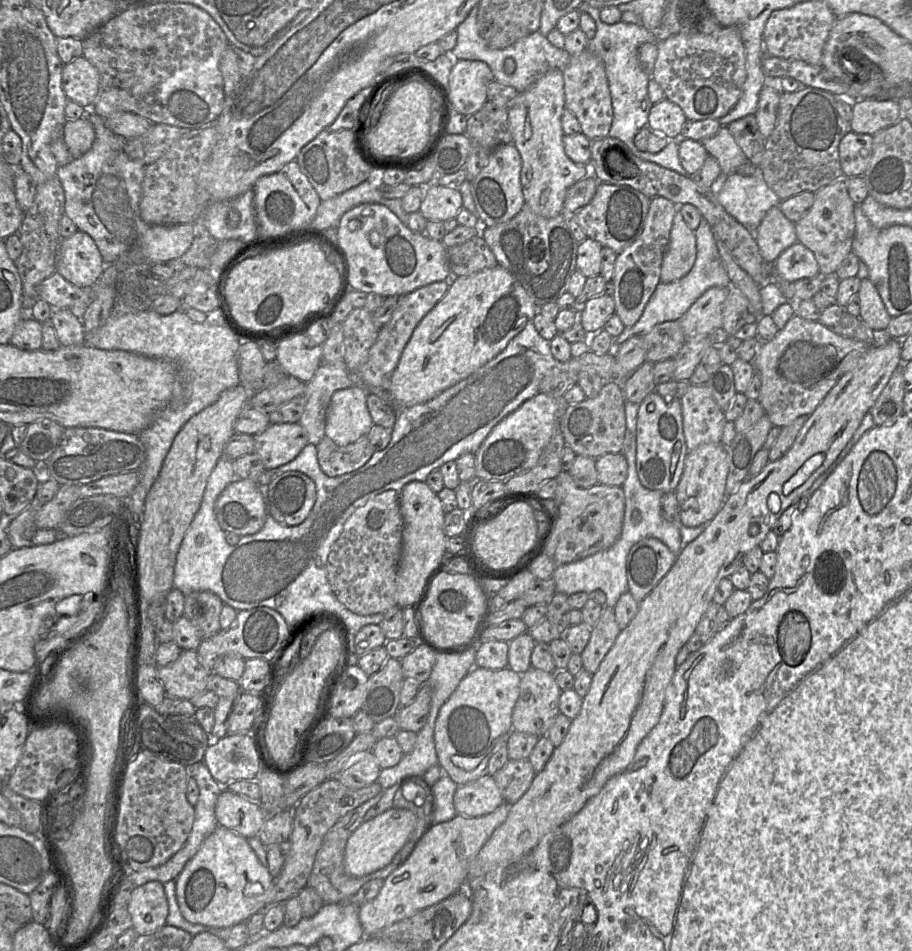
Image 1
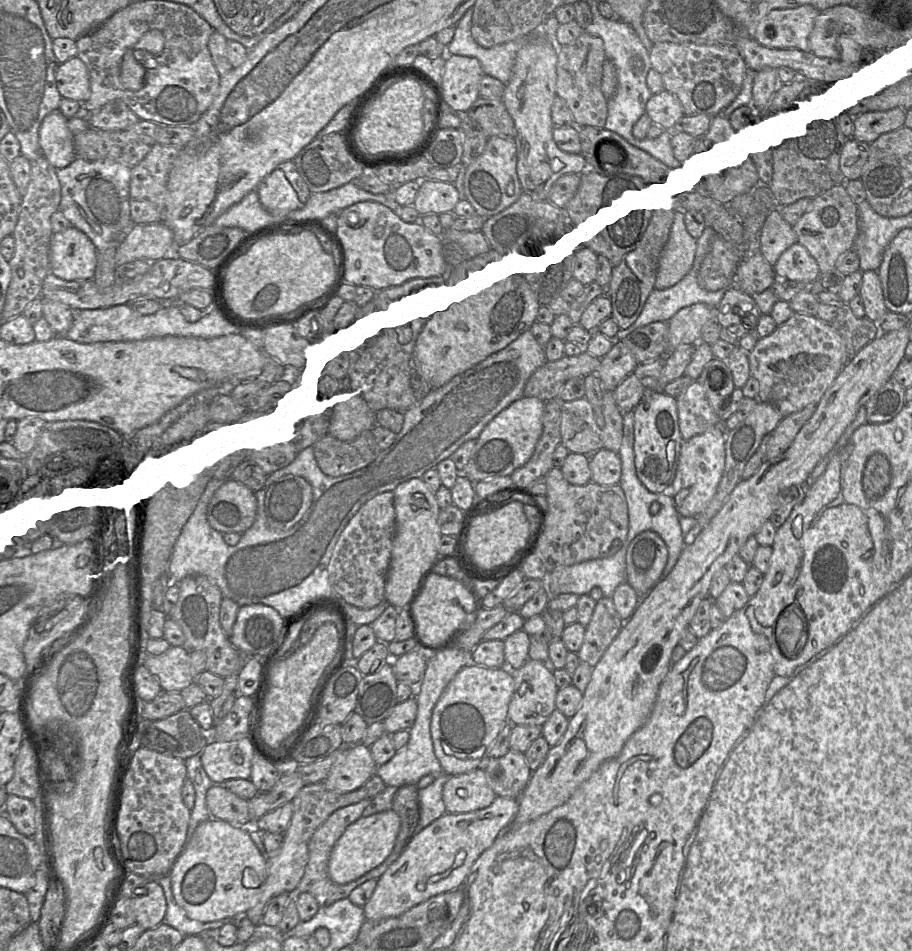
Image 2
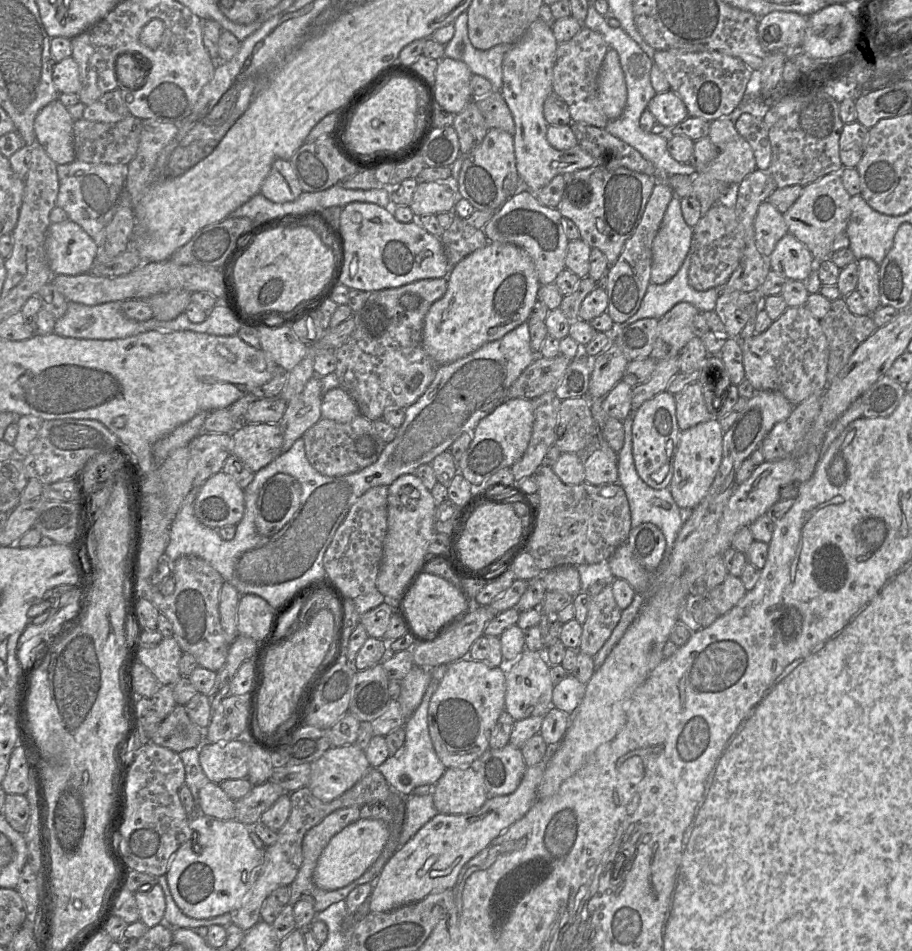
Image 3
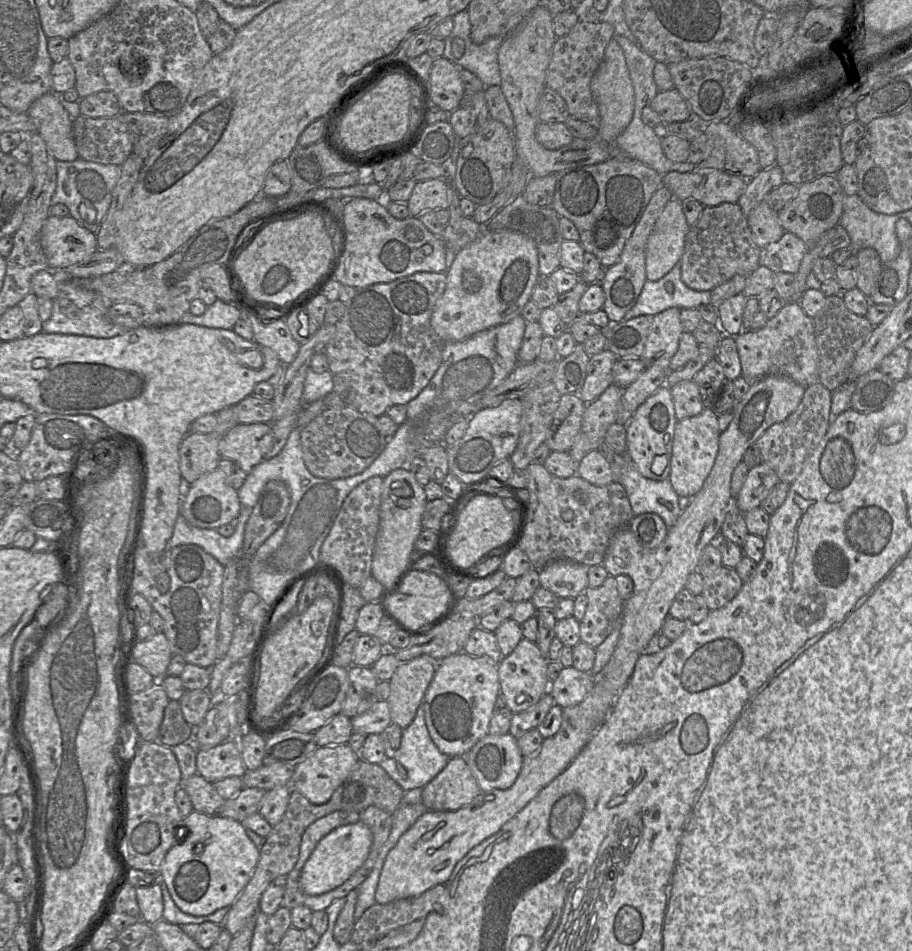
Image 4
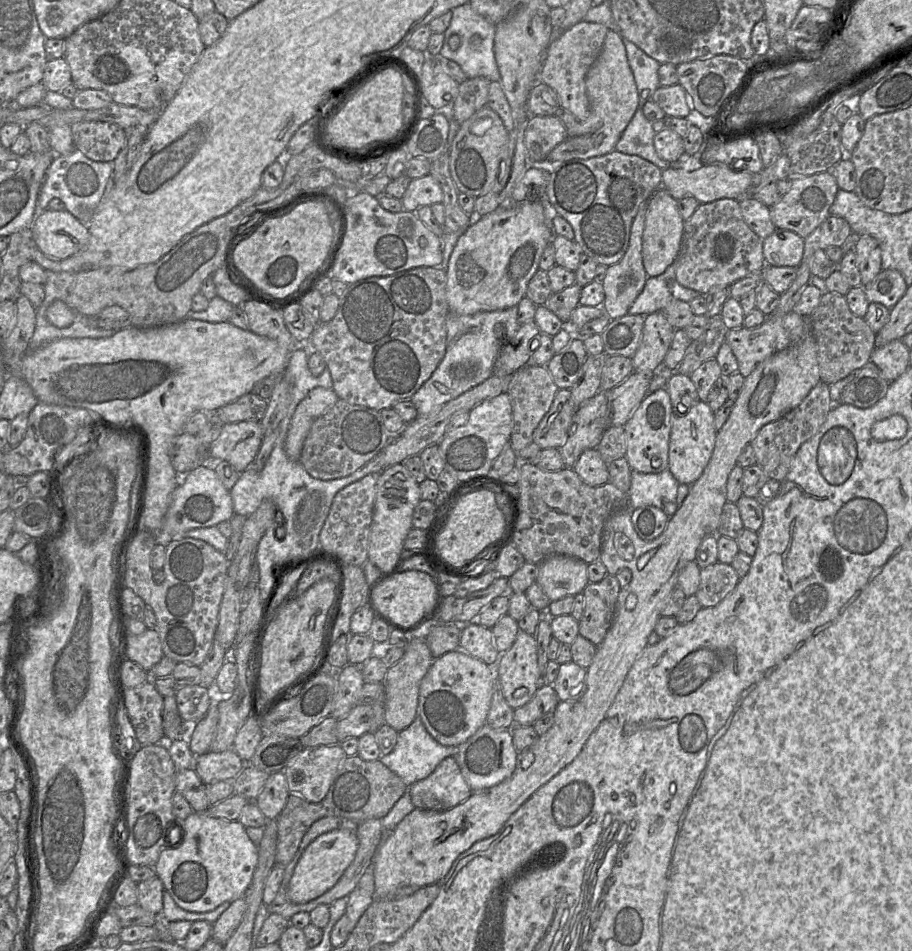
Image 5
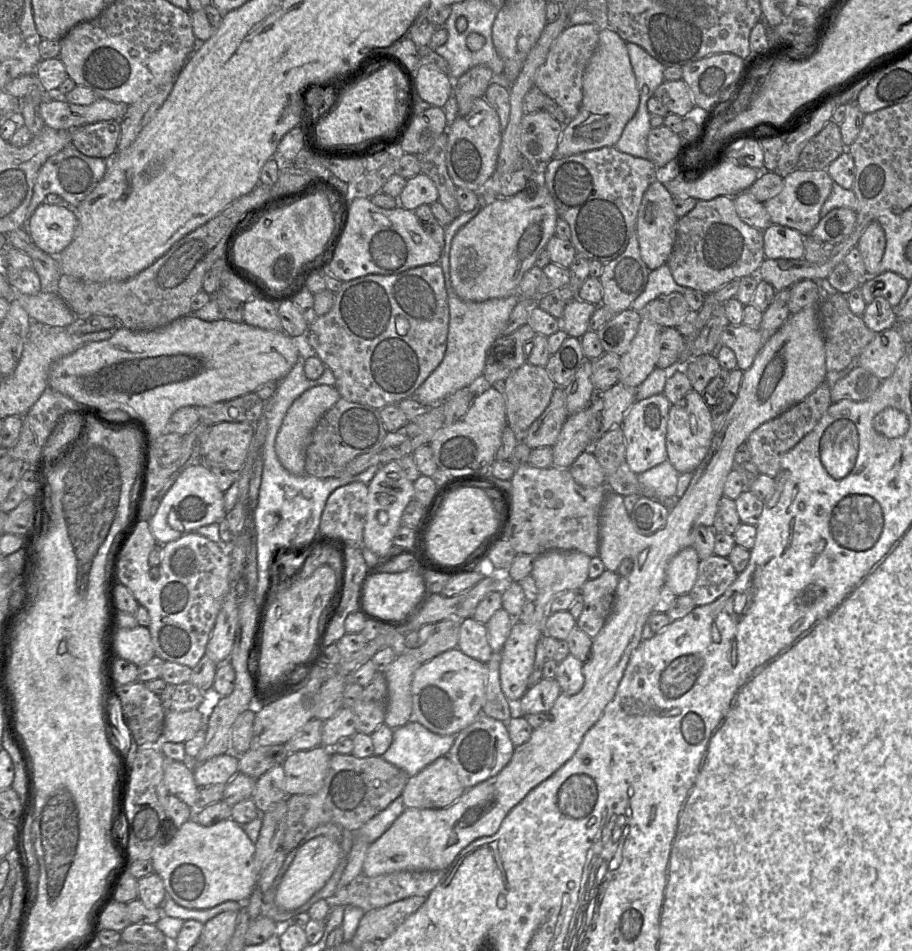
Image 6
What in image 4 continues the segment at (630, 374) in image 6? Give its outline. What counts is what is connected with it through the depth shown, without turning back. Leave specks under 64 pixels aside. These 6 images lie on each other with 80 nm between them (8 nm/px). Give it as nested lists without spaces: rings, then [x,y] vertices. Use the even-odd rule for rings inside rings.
[[[673,307],[652,317],[644,352],[640,359],[650,367],[652,365],[669,366],[676,354],[683,327],[680,320],[681,309]]]

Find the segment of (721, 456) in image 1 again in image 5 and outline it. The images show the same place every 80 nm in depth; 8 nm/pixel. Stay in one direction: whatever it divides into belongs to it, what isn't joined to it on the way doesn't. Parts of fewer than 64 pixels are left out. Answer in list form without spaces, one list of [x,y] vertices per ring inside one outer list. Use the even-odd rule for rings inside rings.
[[[698,401],[685,415],[673,413],[669,440],[669,470],[679,484],[693,484],[708,465],[716,441],[714,412],[708,404]]]

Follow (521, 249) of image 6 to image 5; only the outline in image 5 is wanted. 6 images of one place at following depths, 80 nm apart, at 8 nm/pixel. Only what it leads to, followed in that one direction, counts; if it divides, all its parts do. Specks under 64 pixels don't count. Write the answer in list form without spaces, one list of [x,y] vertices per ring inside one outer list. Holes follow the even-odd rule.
[[[546,201],[503,205],[483,215],[459,237],[448,262],[446,299],[449,312],[472,315],[517,306],[525,297],[541,255],[554,236]]]

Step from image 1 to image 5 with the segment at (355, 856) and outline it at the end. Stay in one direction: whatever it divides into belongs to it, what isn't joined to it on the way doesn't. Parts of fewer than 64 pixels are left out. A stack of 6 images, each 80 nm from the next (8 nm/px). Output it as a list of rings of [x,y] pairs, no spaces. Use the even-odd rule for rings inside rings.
[[[342,827],[325,833],[311,842],[302,853],[287,889],[288,899],[295,904],[307,903],[331,889],[355,858],[358,838],[353,828]]]

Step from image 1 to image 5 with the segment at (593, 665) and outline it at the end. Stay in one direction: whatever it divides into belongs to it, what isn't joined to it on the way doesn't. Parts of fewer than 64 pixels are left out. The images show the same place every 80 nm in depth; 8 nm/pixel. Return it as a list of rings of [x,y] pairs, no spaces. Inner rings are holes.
[[[607,574],[600,582],[588,583],[583,590],[584,612],[579,634],[598,646],[612,625],[620,585],[615,575]]]

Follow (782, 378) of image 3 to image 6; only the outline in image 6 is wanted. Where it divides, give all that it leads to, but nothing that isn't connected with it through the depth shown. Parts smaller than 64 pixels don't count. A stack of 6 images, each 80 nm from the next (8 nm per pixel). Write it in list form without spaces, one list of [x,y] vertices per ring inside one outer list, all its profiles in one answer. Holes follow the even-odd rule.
[[[728,324],[720,338],[720,346],[730,348],[737,360],[737,368],[748,370],[768,339],[764,339],[760,329],[752,329],[743,324]]]

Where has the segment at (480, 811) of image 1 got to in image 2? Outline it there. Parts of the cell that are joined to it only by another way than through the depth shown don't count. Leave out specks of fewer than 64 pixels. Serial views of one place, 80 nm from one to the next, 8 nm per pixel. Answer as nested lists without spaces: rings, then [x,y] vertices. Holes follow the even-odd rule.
[[[482,769],[449,776],[442,798],[447,813],[460,814],[484,809],[492,804],[496,794],[489,786]]]

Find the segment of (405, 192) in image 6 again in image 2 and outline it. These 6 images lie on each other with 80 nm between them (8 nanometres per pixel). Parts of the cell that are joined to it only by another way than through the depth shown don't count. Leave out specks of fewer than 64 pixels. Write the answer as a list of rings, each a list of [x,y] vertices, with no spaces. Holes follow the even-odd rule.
[[[424,179],[414,200],[414,208],[423,215],[453,213],[460,201],[453,183]]]

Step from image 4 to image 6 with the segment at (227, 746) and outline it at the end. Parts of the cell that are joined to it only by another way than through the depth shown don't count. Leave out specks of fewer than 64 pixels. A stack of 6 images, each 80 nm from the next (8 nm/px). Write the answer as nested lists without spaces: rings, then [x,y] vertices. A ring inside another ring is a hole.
[[[228,752],[194,766],[194,780],[198,788],[227,784],[238,773],[238,758],[234,753]]]

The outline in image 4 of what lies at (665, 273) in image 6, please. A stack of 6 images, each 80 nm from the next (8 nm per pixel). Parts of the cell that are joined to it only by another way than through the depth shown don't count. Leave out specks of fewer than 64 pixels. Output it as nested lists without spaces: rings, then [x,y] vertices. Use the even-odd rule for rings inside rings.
[[[681,259],[658,281],[647,280],[635,305],[626,313],[623,321],[638,316],[655,316],[667,309],[698,309],[711,303],[709,291],[695,291],[681,279]]]

